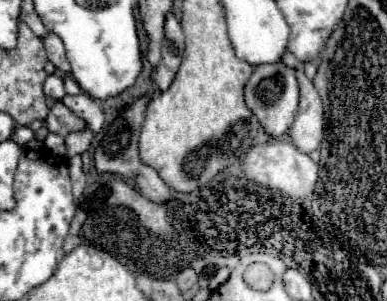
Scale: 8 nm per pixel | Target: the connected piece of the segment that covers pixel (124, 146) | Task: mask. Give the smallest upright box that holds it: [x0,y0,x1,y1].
[93,95,175,205]

